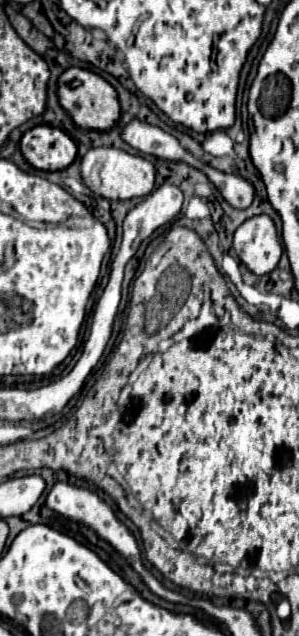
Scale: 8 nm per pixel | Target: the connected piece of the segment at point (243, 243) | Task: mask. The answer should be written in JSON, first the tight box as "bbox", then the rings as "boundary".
{"bbox":[234,215,282,275],"boundary":[[[268,215],[246,219],[234,233],[234,251],[254,275],[274,271],[282,255],[274,221]]]}

